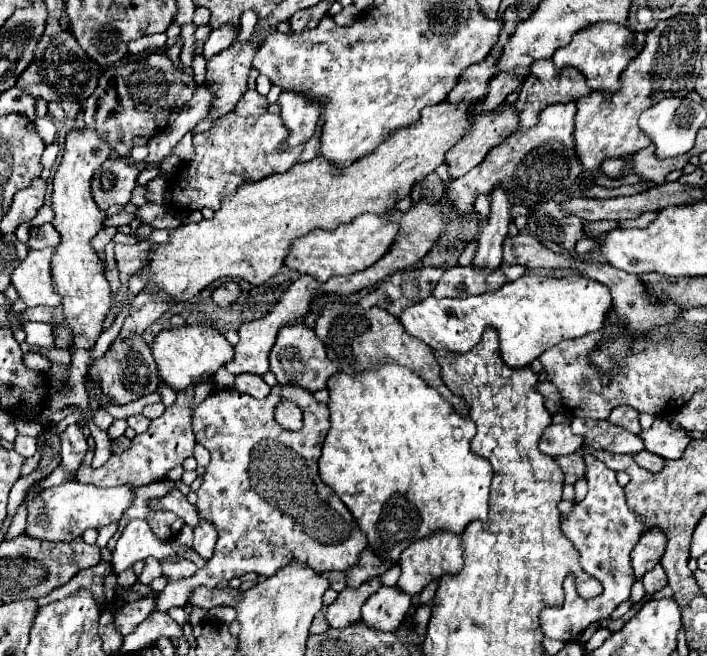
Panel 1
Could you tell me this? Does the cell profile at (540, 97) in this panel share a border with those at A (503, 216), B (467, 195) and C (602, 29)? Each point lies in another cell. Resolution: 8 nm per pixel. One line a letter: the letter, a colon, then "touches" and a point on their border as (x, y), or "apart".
A: apart
B: touches (545, 109)
C: touches (574, 69)

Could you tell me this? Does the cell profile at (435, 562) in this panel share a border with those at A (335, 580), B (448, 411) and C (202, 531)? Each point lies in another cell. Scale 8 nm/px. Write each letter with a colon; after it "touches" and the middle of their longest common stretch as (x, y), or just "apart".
A: apart
B: touches (424, 538)
C: apart

